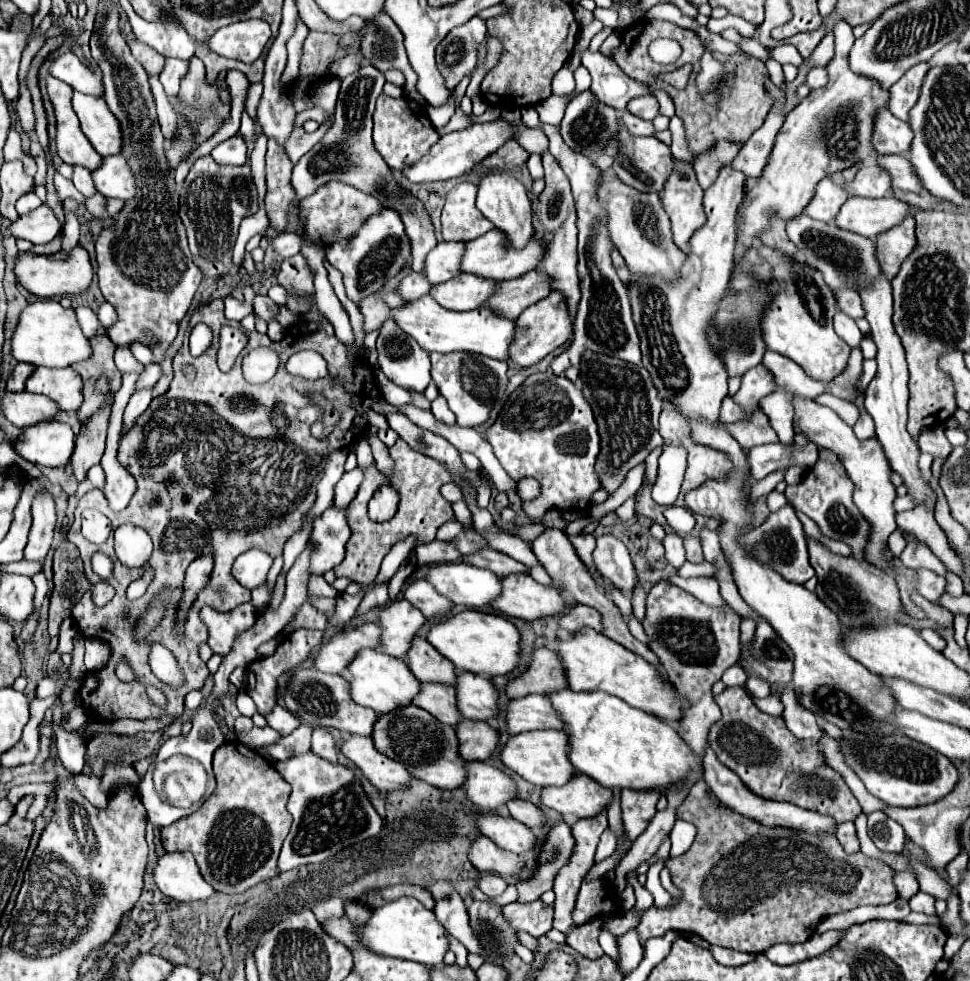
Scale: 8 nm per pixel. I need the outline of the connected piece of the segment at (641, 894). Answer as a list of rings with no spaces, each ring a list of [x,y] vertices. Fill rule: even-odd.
[[[629,877],[629,883],[631,883],[631,887],[635,889],[635,897],[637,897],[637,903],[635,903],[635,911],[645,911],[645,909],[649,909],[651,907],[651,893],[637,881],[637,877]]]

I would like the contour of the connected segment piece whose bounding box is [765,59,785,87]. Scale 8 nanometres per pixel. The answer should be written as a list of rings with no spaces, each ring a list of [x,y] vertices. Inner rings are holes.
[[[765,61],[765,65],[767,65],[767,69],[769,69],[769,75],[771,75],[771,81],[775,83],[775,87],[781,87],[783,83],[785,83],[785,77],[783,77],[783,69],[781,69],[781,65],[777,63],[777,61]]]

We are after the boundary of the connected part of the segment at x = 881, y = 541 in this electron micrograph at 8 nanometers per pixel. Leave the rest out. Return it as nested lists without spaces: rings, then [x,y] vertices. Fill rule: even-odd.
[[[793,399],[791,401],[795,407],[795,427],[799,429],[799,433],[803,433],[809,441],[813,441],[819,447],[827,447],[831,451],[835,451],[849,477],[855,483],[855,495],[853,501],[859,507],[859,511],[863,513],[863,517],[871,523],[871,537],[869,537],[869,545],[867,545],[867,557],[875,567],[883,567],[885,559],[883,559],[883,549],[887,543],[887,537],[897,529],[895,523],[895,509],[893,509],[893,499],[895,499],[895,487],[891,483],[891,465],[887,463],[887,457],[883,455],[883,447],[879,447],[879,441],[875,437],[867,439],[867,441],[859,441],[855,439],[855,433],[849,425],[845,425],[839,415],[823,405],[817,405],[811,399]]]

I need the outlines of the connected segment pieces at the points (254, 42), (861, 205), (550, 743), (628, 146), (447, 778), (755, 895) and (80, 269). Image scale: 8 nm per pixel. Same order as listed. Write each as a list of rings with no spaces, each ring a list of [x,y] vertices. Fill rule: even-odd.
[[[251,19],[219,29],[209,39],[209,47],[223,57],[253,63],[263,53],[269,39],[271,39],[269,25],[261,19]]]
[[[849,197],[835,217],[835,225],[865,237],[877,237],[879,233],[897,227],[907,215],[913,215],[913,209],[895,197]]]
[[[527,731],[513,735],[505,749],[501,751],[503,763],[519,773],[523,779],[527,779],[533,785],[539,787],[551,787],[551,785],[565,785],[577,771],[573,763],[569,761],[569,739],[563,731]]]
[[[621,127],[617,141],[621,145],[621,151],[615,157],[613,163],[613,171],[615,175],[629,187],[635,187],[637,191],[645,191],[645,193],[661,193],[665,187],[665,181],[671,175],[673,169],[673,157],[671,157],[671,149],[661,143],[655,137],[631,137],[627,133],[625,127]]]
[[[407,705],[399,711],[391,711],[387,715],[379,715],[373,729],[373,743],[379,751],[399,763],[417,777],[439,789],[459,789],[463,785],[463,759],[459,755],[459,741],[453,727],[437,721],[425,709],[415,705]]]
[[[699,779],[687,799],[681,803],[679,811],[685,815],[685,819],[689,819],[689,823],[693,823],[697,827],[697,837],[691,845],[691,849],[679,857],[670,858],[666,861],[665,866],[671,871],[671,879],[673,883],[683,891],[681,899],[673,899],[673,903],[667,907],[667,909],[657,909],[657,907],[651,907],[649,911],[645,911],[645,915],[641,917],[641,923],[637,925],[639,927],[639,935],[643,935],[643,943],[651,937],[659,937],[663,935],[665,931],[685,931],[685,933],[693,933],[693,935],[699,935],[703,937],[705,941],[709,941],[711,945],[719,945],[719,947],[729,947],[729,949],[735,949],[735,951],[747,951],[747,953],[765,953],[771,945],[775,943],[805,943],[817,929],[819,921],[829,917],[829,915],[835,915],[835,913],[841,913],[841,911],[847,911],[847,909],[855,909],[859,905],[887,905],[891,901],[897,899],[897,891],[895,891],[895,885],[893,885],[893,877],[895,877],[895,871],[879,861],[879,859],[871,859],[871,857],[865,857],[863,853],[853,853],[853,855],[847,855],[841,847],[841,843],[835,839],[835,835],[803,835],[803,831],[787,831],[787,827],[761,827],[761,823],[755,823],[753,819],[747,819],[745,815],[741,817],[737,811],[731,811],[727,809],[725,805],[719,807],[719,803],[711,797],[707,785],[703,779]],[[723,857],[723,867],[715,867]]]
[[[75,247],[69,255],[67,253],[55,253],[55,255],[31,255],[31,253],[19,253],[15,265],[17,281],[33,295],[37,297],[57,297],[57,295],[79,295],[83,293],[91,283],[91,259],[89,253],[83,247]]]

